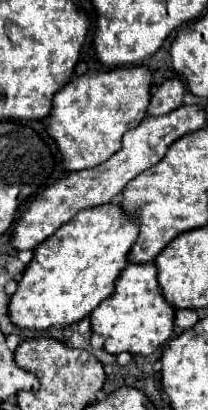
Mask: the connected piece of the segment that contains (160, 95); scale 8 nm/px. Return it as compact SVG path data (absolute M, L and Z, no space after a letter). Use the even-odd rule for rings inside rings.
M173 77L173 79L167 79L163 85L157 87L157 91L153 93L151 97L151 103L149 103L149 109L147 113L157 117L157 115L167 115L169 111L177 109L181 103L183 103L183 95L185 95L185 85L181 79Z

